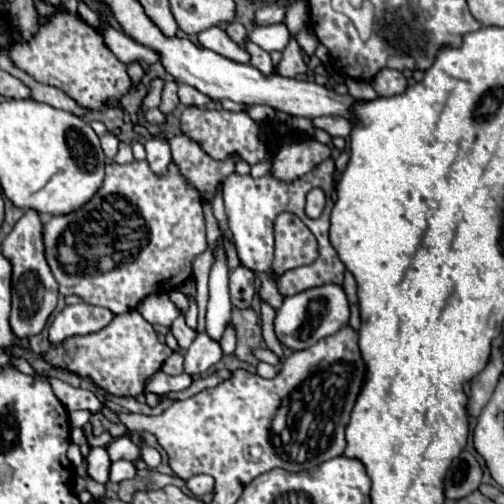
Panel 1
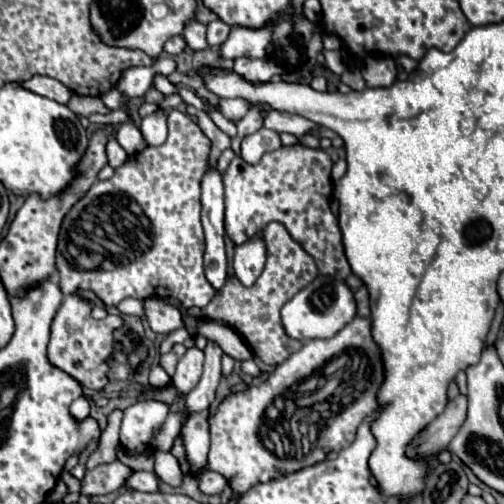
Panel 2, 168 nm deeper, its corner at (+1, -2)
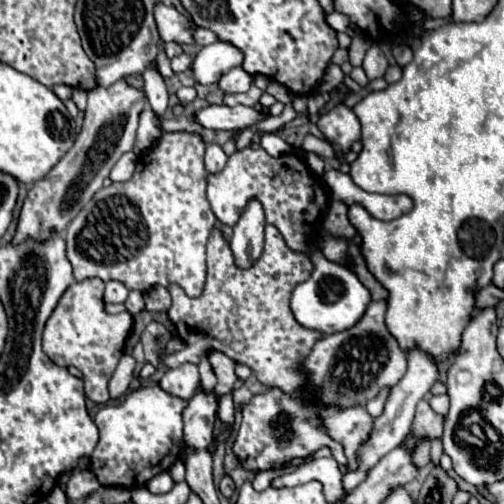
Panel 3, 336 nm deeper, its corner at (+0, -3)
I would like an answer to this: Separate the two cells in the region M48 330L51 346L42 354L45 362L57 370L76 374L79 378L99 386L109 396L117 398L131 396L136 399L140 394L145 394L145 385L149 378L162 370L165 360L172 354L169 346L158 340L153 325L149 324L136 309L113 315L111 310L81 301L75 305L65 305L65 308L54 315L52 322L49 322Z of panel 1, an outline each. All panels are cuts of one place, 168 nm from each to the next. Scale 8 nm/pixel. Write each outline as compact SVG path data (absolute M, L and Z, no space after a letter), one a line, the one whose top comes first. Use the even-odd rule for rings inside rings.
M83 301L65 305L65 308L54 315L52 322L49 322L48 339L51 344L59 344L68 336L92 334L105 328L112 318L111 310Z
M136 309L113 315L111 322L92 334L68 336L59 344L51 344L42 354L43 360L57 370L72 372L79 378L99 386L109 396L137 398L145 394L145 385L151 376L162 370L172 351L158 340L158 334Z

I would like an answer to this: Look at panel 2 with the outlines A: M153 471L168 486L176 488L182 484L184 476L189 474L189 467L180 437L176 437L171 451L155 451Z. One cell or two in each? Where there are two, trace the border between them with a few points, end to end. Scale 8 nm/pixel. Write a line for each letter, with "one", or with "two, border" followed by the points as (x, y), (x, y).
A: two, border (171, 451), (179, 461), (181, 470), (185, 474)

